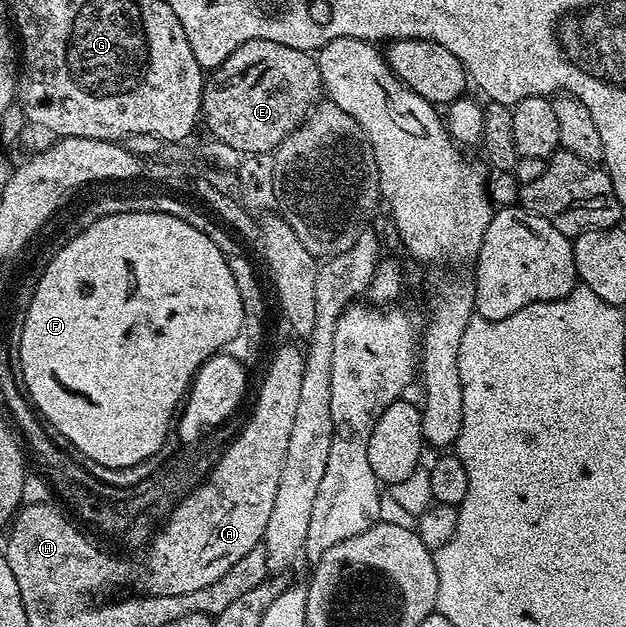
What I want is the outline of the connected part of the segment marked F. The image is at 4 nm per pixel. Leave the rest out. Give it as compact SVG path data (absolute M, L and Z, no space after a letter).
M114 214L97 219L92 227L81 231L71 242L61 246L38 273L38 277L39 283L27 309L19 347L25 394L31 406L63 442L71 441L87 462L104 467L132 467L148 459L148 455L156 455L156 451L167 444L166 432L169 429L171 432L176 410L183 404L198 369L214 354L221 354L241 329L241 297L233 273L229 270L228 258L220 251L220 247L216 247L216 243L212 243L212 239L208 239L208 235L203 235L201 231L196 231L196 227L189 226L173 215Z

